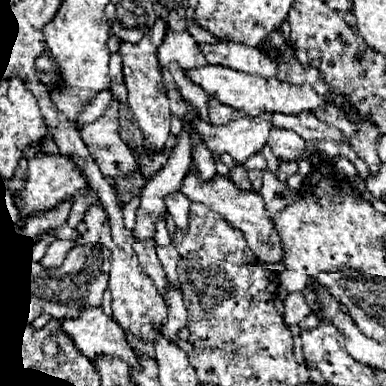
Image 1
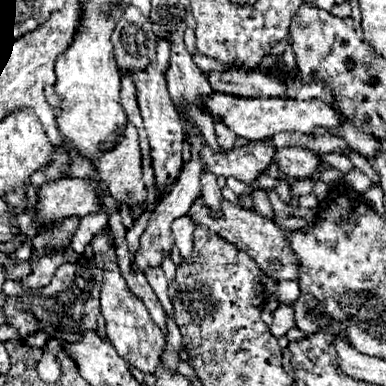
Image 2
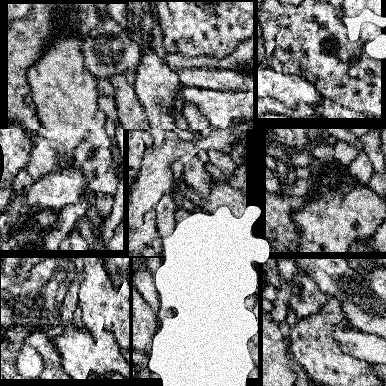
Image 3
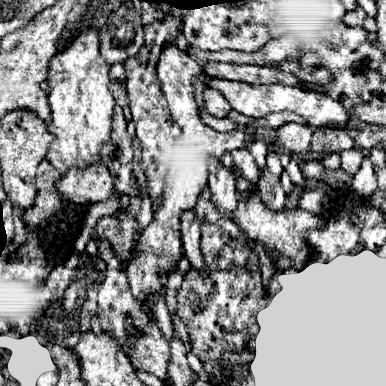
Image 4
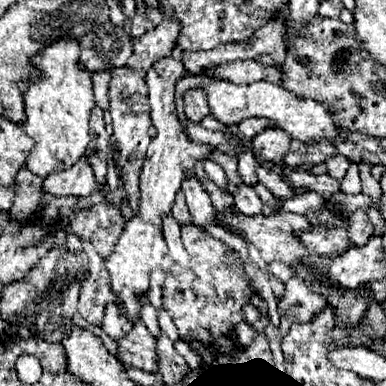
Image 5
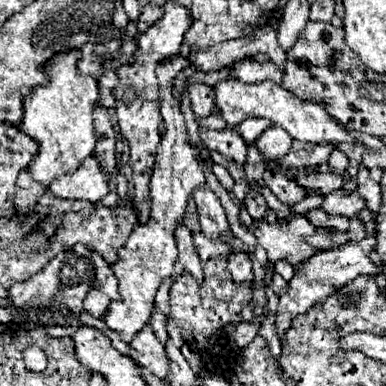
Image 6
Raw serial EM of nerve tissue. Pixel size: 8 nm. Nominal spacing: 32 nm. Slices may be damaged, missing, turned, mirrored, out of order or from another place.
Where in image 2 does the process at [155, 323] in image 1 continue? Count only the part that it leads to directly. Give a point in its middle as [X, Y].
[130, 328]

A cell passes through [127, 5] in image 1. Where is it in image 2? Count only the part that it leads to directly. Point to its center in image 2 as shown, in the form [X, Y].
[133, 44]

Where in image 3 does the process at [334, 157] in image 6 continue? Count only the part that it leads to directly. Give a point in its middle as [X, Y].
[346, 153]

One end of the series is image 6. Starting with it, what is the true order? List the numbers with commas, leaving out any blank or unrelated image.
6, 5, 4, 3, 2, 1

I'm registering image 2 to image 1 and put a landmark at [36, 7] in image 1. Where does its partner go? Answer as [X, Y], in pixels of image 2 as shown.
[49, 38]

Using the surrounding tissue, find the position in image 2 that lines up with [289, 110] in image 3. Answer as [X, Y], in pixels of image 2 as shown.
[312, 139]

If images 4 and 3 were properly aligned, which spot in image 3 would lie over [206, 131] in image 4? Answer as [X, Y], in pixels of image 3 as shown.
[176, 141]

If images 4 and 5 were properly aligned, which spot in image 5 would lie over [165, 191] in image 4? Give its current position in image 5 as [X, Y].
[141, 188]

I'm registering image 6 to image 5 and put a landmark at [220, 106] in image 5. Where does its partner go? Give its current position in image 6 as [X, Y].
[226, 106]

